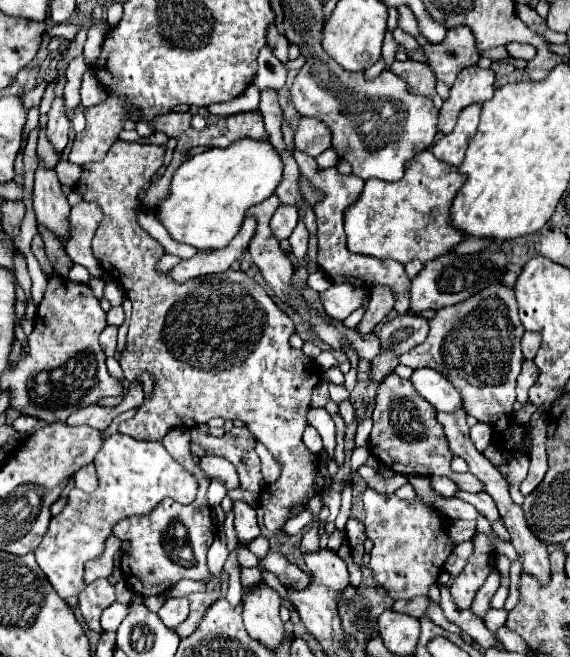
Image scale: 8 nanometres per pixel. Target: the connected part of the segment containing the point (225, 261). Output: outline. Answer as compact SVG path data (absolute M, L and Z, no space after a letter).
M245 218L239 232L225 248L213 250L213 252L197 252L193 258L181 260L173 270L169 270L169 276L181 284L191 278L199 278L199 276L207 276L207 274L215 274L215 272L225 272L241 256L241 252L247 250L249 240L255 232L255 226L257 224L253 218Z

